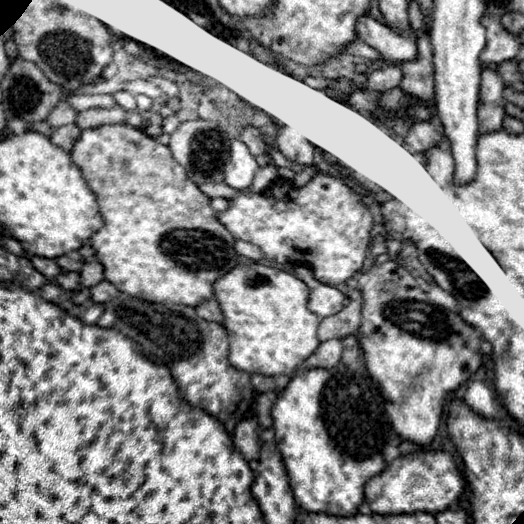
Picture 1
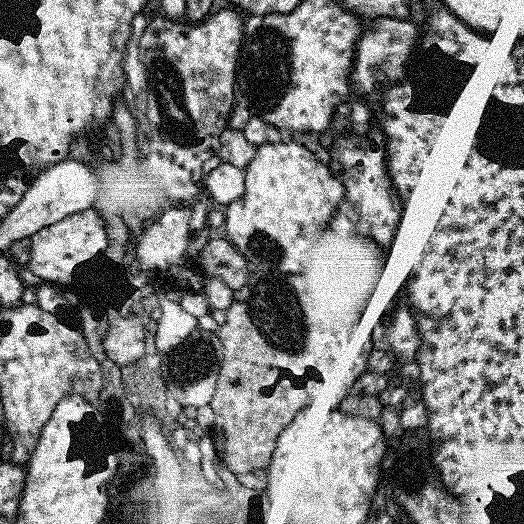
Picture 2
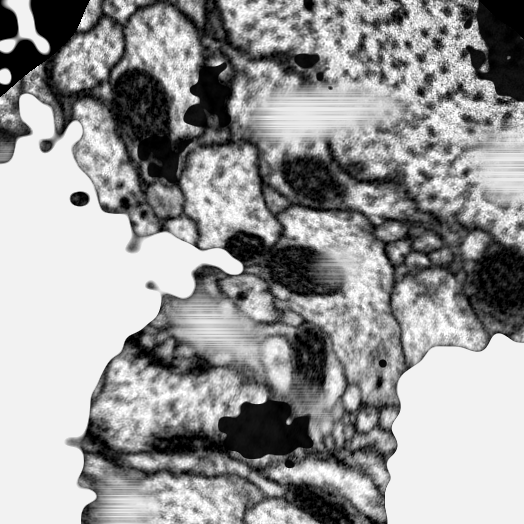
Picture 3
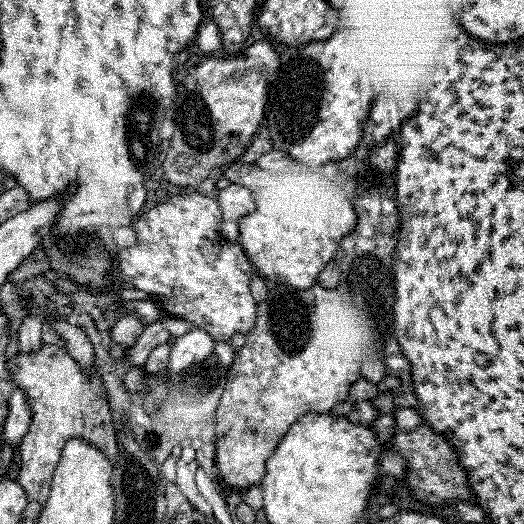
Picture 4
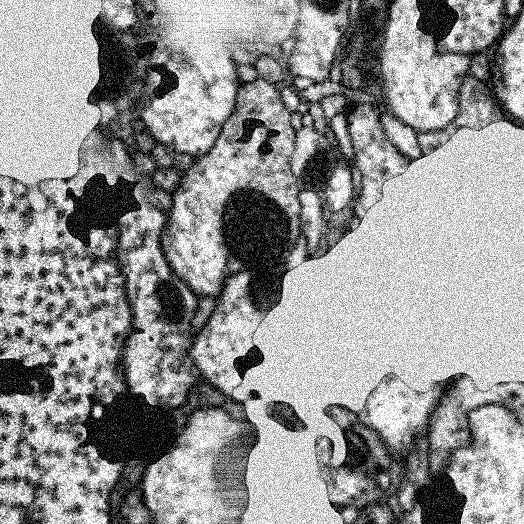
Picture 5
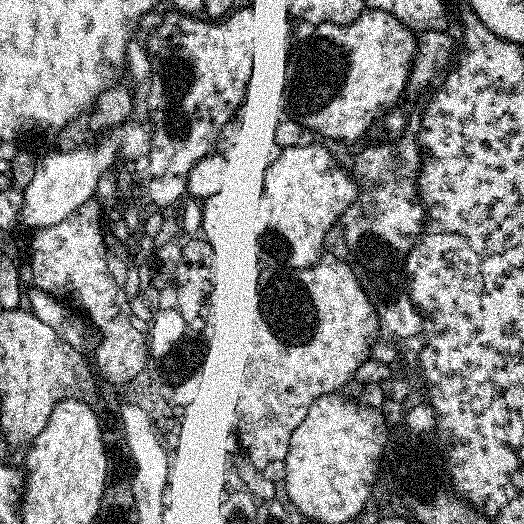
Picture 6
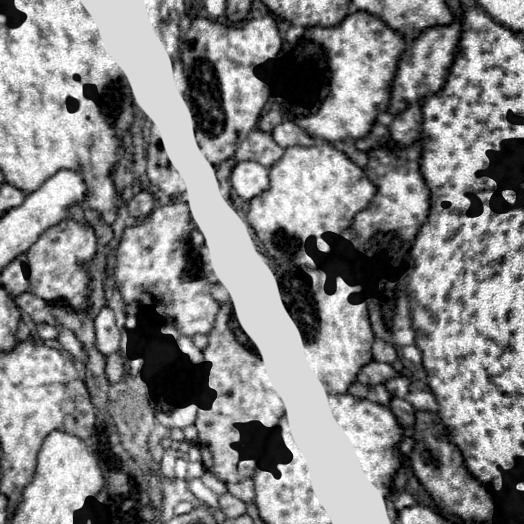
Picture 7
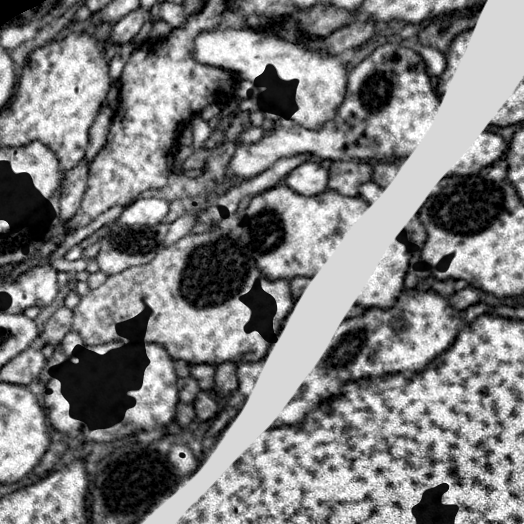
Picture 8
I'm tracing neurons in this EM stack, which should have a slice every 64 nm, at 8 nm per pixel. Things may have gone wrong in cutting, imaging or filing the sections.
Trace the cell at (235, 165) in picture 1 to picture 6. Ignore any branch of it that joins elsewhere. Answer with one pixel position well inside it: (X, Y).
(169, 327)

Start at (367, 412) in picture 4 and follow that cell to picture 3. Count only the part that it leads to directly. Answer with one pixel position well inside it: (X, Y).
(415, 261)

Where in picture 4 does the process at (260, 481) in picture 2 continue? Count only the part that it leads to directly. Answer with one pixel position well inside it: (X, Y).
(253, 496)

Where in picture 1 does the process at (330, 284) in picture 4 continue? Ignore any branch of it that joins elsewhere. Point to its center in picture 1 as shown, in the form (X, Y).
(209, 310)

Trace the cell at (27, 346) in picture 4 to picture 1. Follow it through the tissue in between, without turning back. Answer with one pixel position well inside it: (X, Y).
(394, 48)

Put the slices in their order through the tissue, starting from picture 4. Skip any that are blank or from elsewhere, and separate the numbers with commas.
4, 1, 7, 2, 6, 3, 8, 5

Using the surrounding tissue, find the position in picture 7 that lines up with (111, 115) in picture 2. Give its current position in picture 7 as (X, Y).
(111, 125)

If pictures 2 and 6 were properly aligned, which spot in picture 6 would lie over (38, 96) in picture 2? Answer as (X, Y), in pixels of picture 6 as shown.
(35, 100)

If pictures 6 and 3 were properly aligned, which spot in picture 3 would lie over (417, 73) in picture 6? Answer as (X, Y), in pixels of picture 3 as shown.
(195, 25)

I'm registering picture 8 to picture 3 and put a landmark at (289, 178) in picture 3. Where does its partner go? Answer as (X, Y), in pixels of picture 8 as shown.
(348, 337)

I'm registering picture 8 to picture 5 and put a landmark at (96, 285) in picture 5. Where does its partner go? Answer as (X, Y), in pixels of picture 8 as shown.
(367, 417)

